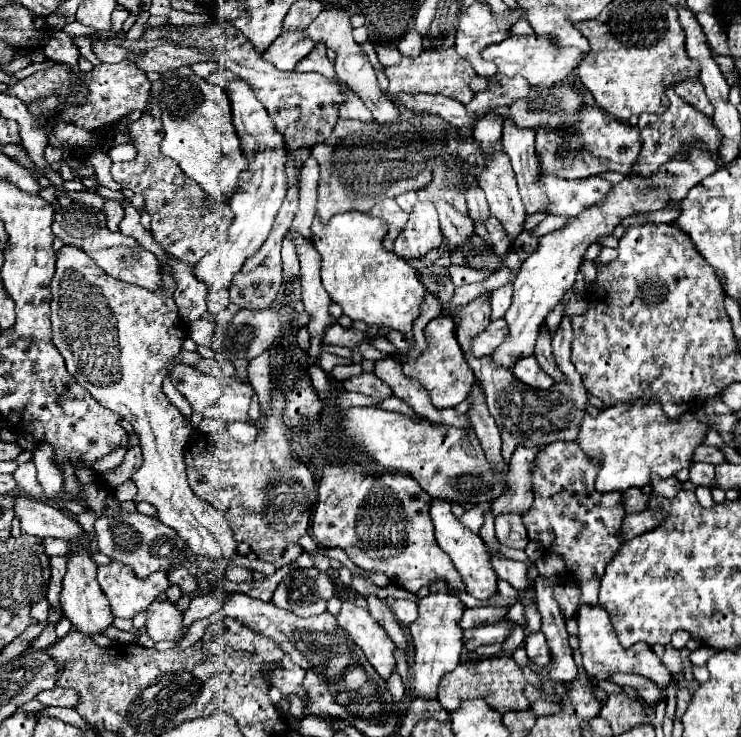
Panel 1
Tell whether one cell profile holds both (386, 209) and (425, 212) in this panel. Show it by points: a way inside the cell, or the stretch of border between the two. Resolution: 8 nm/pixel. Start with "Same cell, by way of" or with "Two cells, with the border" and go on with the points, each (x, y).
Two cells, with the border (393, 252), (394, 241), (396, 240), (396, 237), (398, 237), (398, 235), (402, 232), (402, 229), (406, 226), (406, 223), (408, 222), (409, 212)

